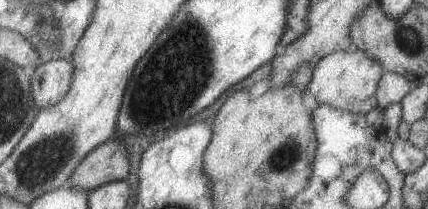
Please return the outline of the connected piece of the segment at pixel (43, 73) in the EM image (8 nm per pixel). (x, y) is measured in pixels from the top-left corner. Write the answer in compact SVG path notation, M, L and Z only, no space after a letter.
M61 58L39 65L34 70L31 83L40 110L49 109L65 100L73 86L75 69L72 59Z

